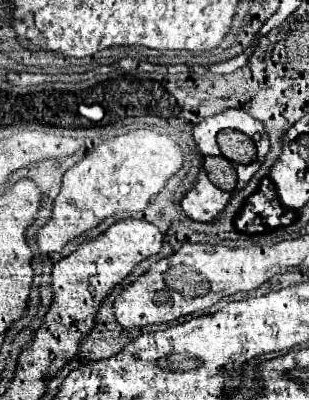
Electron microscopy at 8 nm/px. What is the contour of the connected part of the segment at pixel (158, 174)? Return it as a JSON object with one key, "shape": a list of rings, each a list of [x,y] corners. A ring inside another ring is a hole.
{"shape":[[[136,129],[104,141],[64,173],[62,189],[54,201],[52,219],[38,231],[40,251],[58,253],[66,243],[88,233],[106,217],[120,211],[144,211],[150,205],[150,199],[158,195],[170,177],[182,169],[182,163],[184,153],[180,145],[174,139],[150,129]]]}

